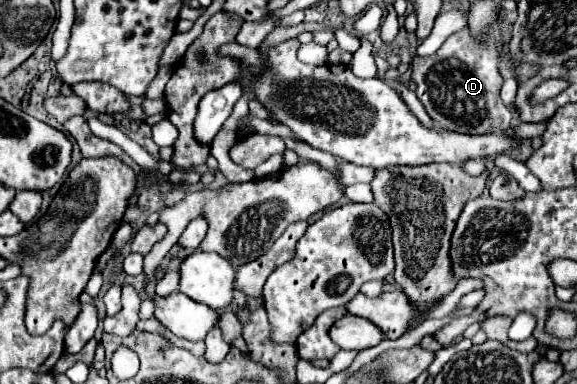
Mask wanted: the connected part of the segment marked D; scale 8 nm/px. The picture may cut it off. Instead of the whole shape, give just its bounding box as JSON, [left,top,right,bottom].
[411,32,513,134]

